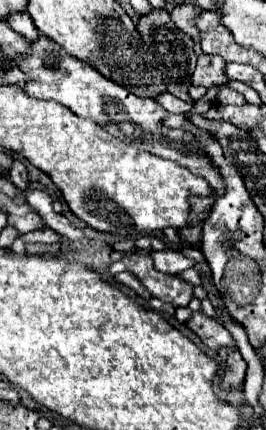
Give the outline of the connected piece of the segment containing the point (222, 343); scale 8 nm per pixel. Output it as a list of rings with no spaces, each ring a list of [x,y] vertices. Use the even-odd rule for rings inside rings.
[[[194,313],[188,321],[188,327],[202,339],[204,345],[210,349],[222,349],[222,347],[236,347],[234,337],[214,319],[206,317],[204,313]]]

